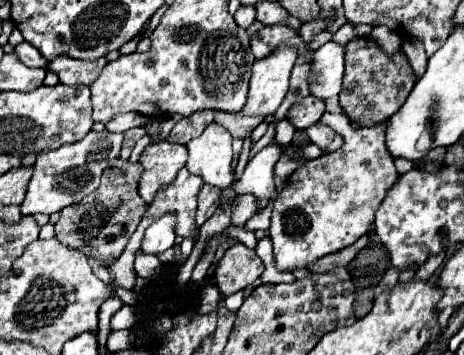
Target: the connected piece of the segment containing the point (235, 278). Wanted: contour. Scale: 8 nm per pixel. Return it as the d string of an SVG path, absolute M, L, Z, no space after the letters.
M243 243L231 245L221 257L215 273L215 281L223 295L233 295L249 287L263 273L263 261L255 255L255 249Z

